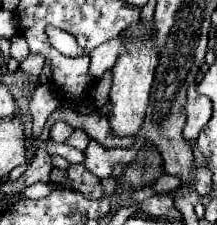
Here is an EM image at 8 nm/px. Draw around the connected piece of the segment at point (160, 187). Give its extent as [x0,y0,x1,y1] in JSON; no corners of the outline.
[154,173,180,194]

